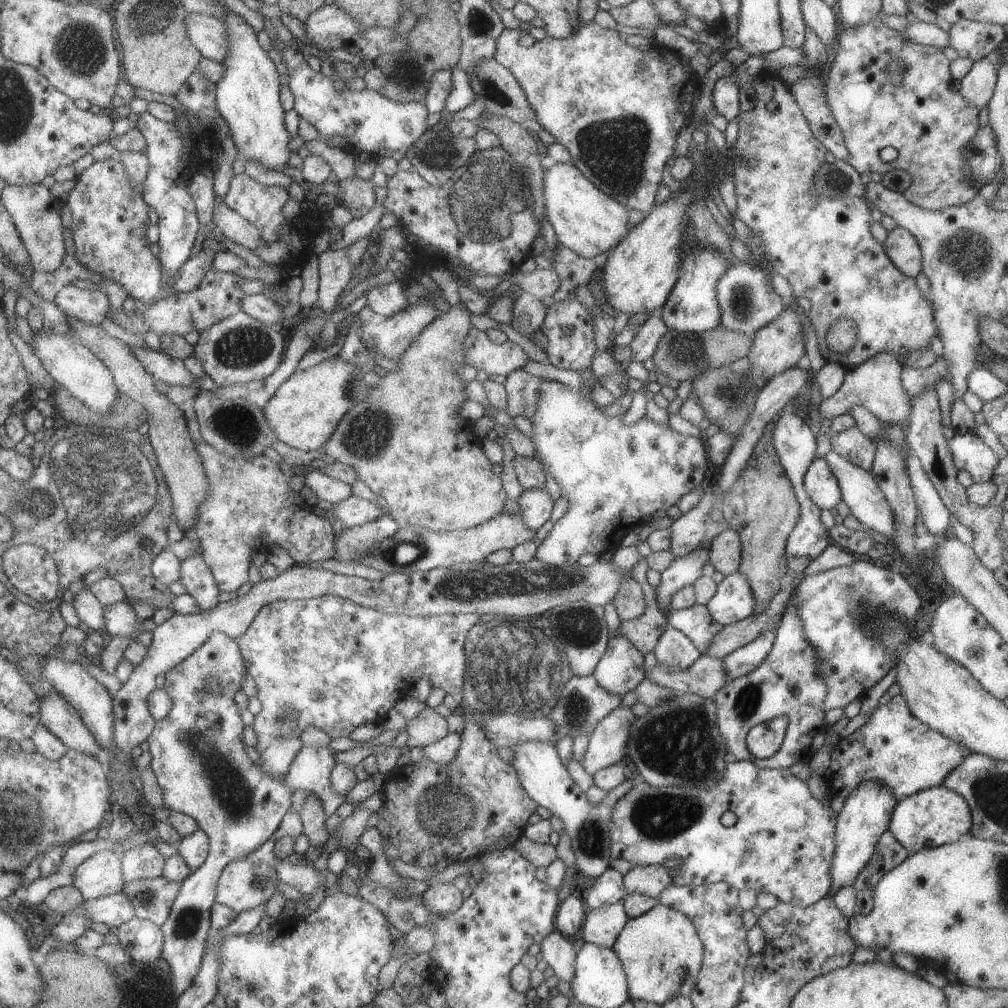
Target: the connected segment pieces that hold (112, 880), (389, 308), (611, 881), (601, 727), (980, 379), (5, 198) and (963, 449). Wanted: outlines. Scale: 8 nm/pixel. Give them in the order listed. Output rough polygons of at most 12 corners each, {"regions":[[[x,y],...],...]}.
{"regions":[[[92,854],[74,885],[86,899],[125,890],[123,856]],[[401,281],[365,293],[370,308],[386,318],[411,304]],[[608,866],[583,897],[590,909],[621,902],[621,874]],[[619,706],[590,734],[582,770],[589,775],[627,754],[637,717]],[[976,361],[967,374],[966,390],[985,403],[1001,396],[998,373]],[[6,185],[2,203],[33,270],[65,256],[63,220],[45,186]],[[974,432],[955,433],[947,448],[973,483],[992,480],[999,460]]]}

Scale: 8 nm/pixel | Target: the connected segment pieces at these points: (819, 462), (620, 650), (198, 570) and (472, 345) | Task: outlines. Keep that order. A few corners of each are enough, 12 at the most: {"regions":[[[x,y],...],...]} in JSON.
{"regions":[[[824,457],[804,474],[809,498],[829,510],[842,500]],[[619,630],[592,675],[623,696],[645,678],[643,655]],[[202,553],[182,562],[180,582],[203,613],[220,602],[220,585]],[[479,328],[464,345],[466,364],[490,376],[521,370],[527,352],[498,345]]]}

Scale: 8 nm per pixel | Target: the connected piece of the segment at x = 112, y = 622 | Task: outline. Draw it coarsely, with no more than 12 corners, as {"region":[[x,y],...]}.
{"region":[[126,601],[106,606],[105,630],[129,636],[141,618]]}

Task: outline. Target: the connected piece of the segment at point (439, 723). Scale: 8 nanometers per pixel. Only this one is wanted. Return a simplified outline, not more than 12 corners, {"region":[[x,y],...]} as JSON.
{"region":[[433,707],[408,721],[408,744],[422,750],[451,733]]}

